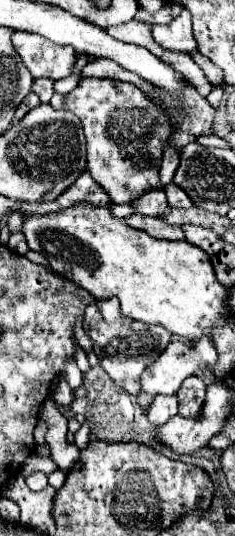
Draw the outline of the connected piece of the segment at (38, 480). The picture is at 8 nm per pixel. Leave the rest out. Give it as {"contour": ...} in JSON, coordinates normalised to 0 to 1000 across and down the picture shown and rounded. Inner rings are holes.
{"contour":[[[170,879],[111,890],[111,905],[128,909],[128,916],[170,916],[196,909],[196,901],[204,901],[204,890],[196,890],[196,882],[170,882]]]}

